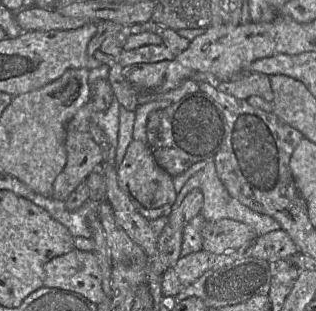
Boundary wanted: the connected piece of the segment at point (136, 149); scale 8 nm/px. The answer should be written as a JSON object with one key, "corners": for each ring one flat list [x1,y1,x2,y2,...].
{"corners":[[131,141,123,161,118,166,117,177,122,191,148,209,172,206,176,200,173,177,157,163,148,144,142,141]]}

